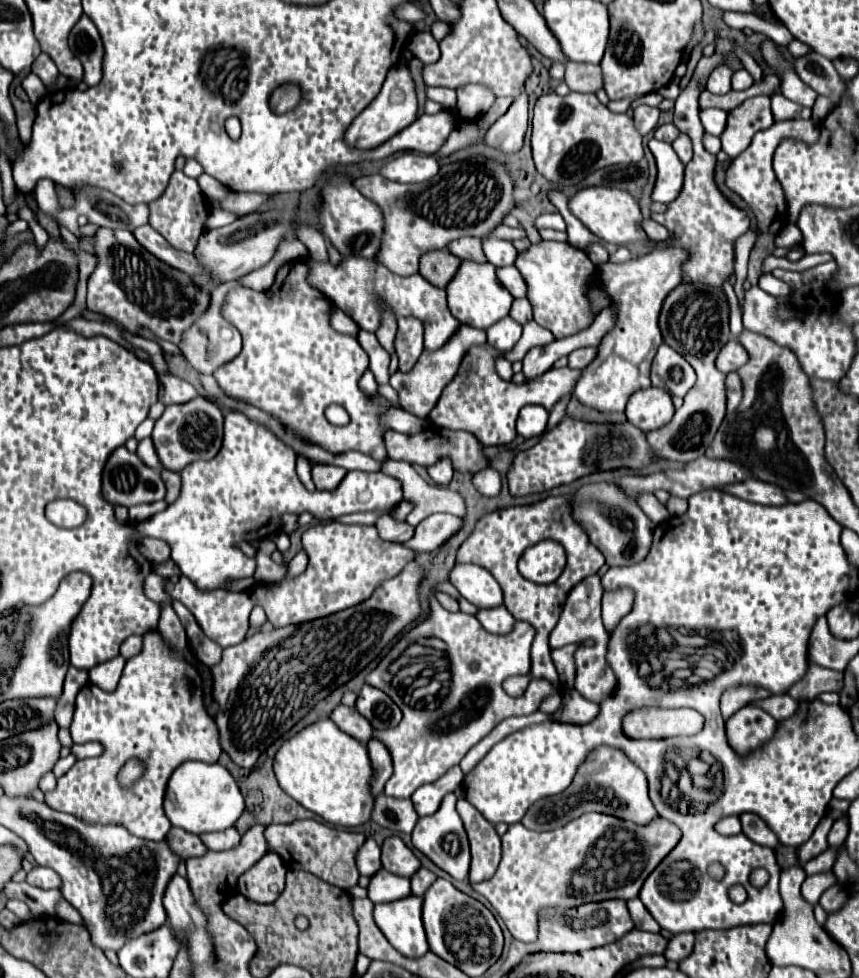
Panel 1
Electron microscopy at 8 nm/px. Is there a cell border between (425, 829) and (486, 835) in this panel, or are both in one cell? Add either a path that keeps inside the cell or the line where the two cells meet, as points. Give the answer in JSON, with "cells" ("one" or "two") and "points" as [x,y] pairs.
{"cells":"two","points":[[458,799],[456,808],[459,812],[459,815],[461,816],[461,819],[463,820],[465,831],[467,832],[470,843],[471,862],[468,880]]}

